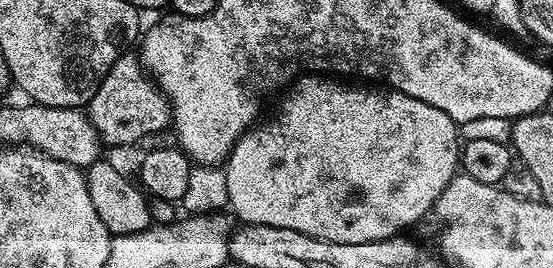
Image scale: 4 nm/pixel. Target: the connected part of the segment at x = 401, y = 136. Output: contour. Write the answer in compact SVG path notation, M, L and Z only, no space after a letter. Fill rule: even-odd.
M311 72L305 73L303 76L297 77L295 81L287 87L284 99L280 102L280 107L276 110L276 115L273 118L265 117L263 120L257 121L253 125L252 129L246 131L244 135L241 136L239 140L234 144L231 154L228 155L226 159L226 165L223 167L223 172L226 178L226 192L228 193L228 203L227 205L232 208L233 212L240 217L239 221L241 223L250 226L273 226L274 228L290 228L294 232L302 232L306 236L314 236L318 240L323 242L337 242L338 244L366 244L367 242L381 242L387 238L397 237L407 226L412 226L415 224L419 218L424 218L430 211L435 207L438 196L442 196L442 192L446 188L446 184L450 184L450 180L455 178L458 171L461 169L460 164L460 148L462 145L462 139L460 137L460 132L458 129L458 123L454 120L450 120L450 116L446 116L446 112L441 112L439 108L434 108L430 104L422 104L422 100L414 100L414 96L406 96L402 92L391 88L373 88L368 84L356 84L360 86L343 86L343 81L337 80L332 76L325 76L323 74L314 74Z

